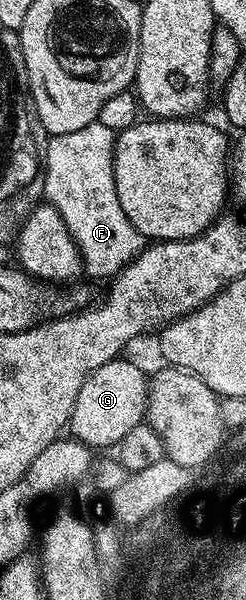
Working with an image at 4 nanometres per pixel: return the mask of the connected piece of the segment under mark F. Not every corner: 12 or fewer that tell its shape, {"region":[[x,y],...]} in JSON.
{"region":[[97,120],[44,145],[44,197],[87,278],[144,248],[116,199],[115,136]]}

